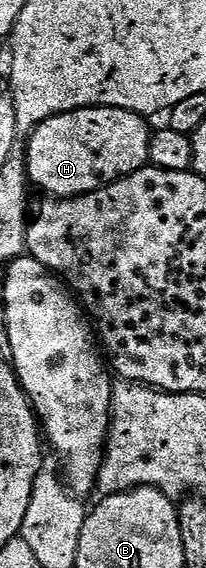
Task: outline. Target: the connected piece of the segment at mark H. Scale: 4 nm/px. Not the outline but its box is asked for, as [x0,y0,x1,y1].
[26,108,149,198]

